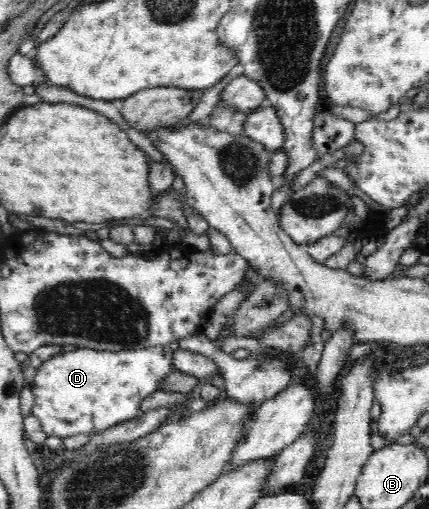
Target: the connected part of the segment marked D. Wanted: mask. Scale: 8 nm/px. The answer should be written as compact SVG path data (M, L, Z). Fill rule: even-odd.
M169 345L150 348L107 351L93 348L80 348L70 352L61 352L44 360L36 369L32 383L34 402L31 414L40 421L41 428L48 436L58 436L60 439L76 434L96 434L140 416L140 403L147 396L159 390L157 384L167 377L173 369L173 351Z

